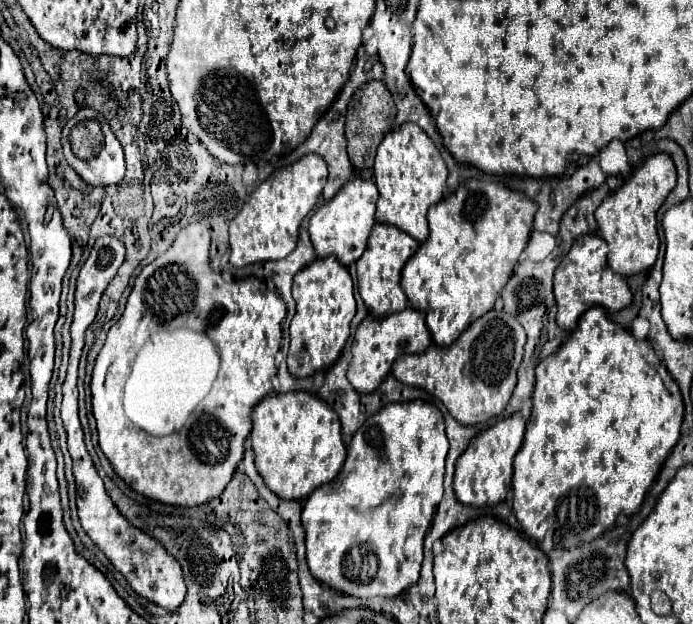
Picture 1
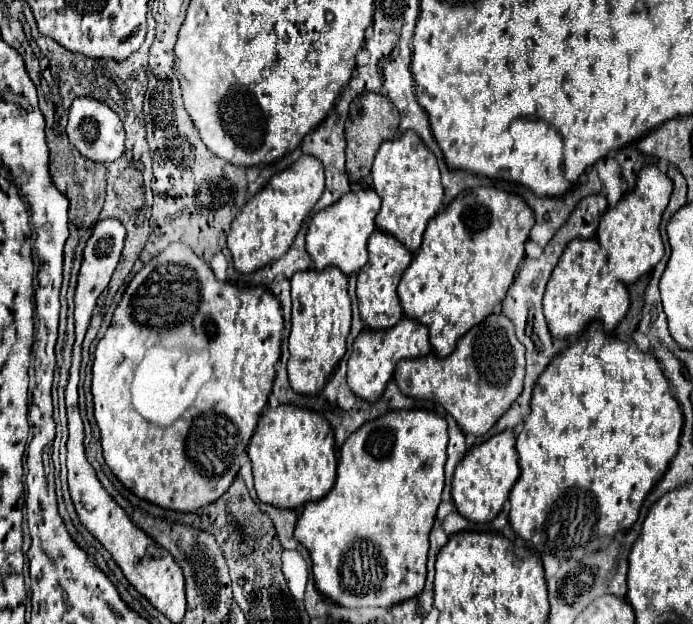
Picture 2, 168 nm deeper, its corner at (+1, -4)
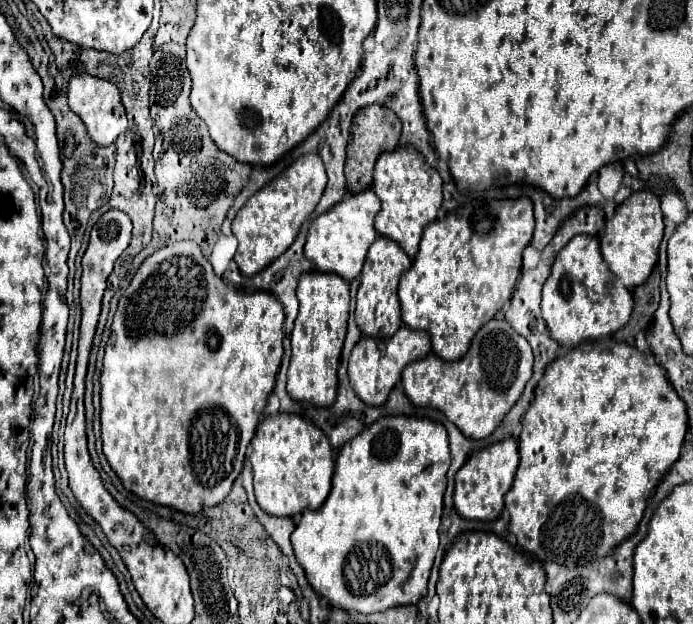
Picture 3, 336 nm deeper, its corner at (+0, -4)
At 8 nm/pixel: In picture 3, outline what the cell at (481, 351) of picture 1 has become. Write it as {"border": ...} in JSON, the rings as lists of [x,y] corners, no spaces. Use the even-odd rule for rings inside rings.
{"border":[[[503,318],[487,322],[473,338],[467,354],[455,362],[445,362],[435,354],[415,360],[403,370],[403,390],[415,406],[441,410],[467,438],[487,438],[503,416],[519,400],[533,374],[533,352]]]}

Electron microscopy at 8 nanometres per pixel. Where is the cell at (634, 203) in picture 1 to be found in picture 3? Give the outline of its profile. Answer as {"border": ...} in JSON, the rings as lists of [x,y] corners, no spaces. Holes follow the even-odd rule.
{"border":[[[643,190],[631,194],[621,206],[617,206],[613,218],[607,220],[601,238],[601,252],[611,274],[627,290],[633,290],[649,278],[653,266],[657,264],[657,252],[661,240],[663,240],[661,199],[650,190]]]}

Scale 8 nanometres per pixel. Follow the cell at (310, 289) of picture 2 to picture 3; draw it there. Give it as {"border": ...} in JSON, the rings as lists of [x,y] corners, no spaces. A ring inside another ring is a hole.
{"border":[[[307,272],[299,280],[299,316],[291,334],[293,354],[287,372],[287,394],[293,400],[327,408],[337,396],[337,366],[347,332],[349,284],[337,274]]]}

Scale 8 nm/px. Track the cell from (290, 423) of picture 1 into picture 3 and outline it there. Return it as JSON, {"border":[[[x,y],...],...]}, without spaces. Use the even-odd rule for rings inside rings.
{"border":[[[297,414],[265,416],[251,446],[253,486],[263,512],[269,516],[295,516],[307,508],[317,510],[325,502],[331,490],[333,450],[327,436],[315,424]]]}

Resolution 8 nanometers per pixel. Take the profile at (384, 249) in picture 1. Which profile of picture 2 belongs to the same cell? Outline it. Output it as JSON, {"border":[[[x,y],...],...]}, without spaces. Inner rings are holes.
{"border":[[[374,230],[368,240],[368,254],[370,254],[368,264],[358,272],[358,286],[356,286],[360,316],[368,328],[384,330],[384,328],[398,324],[398,320],[402,320],[402,316],[404,316],[400,298],[396,294],[396,286],[400,282],[402,272],[406,270],[406,266],[412,260],[412,252],[400,240],[396,240],[392,234]]]}

